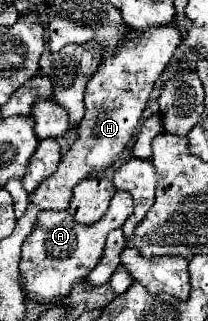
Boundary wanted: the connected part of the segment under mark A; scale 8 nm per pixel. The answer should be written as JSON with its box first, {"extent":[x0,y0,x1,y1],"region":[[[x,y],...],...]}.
{"extent":[21,191,133,301],"region":[[[117,191],[109,211],[101,221],[93,225],[81,225],[67,211],[43,211],[33,225],[33,231],[23,241],[23,259],[21,275],[25,275],[25,293],[35,301],[53,301],[65,297],[71,291],[71,285],[85,279],[89,271],[99,263],[105,247],[105,237],[109,231],[123,227],[123,223],[133,213],[133,199],[127,191]]]}

